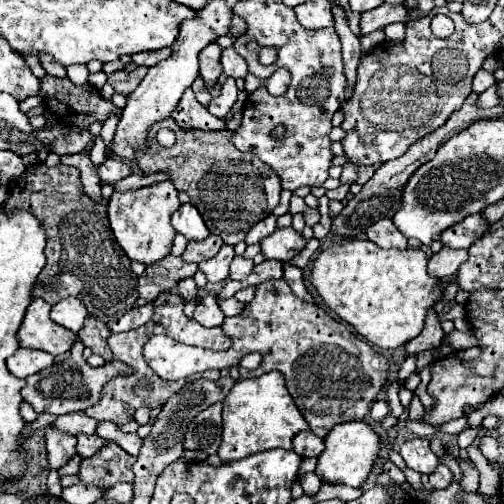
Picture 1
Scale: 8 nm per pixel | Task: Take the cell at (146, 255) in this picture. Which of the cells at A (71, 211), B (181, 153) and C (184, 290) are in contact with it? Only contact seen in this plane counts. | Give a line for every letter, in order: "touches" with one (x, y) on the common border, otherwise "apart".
A: touches (115, 236)
B: touches (174, 185)
C: apart

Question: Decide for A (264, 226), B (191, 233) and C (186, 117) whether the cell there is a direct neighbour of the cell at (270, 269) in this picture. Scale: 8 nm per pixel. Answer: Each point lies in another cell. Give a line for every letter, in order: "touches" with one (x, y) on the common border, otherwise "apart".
A: apart
B: apart
C: apart

